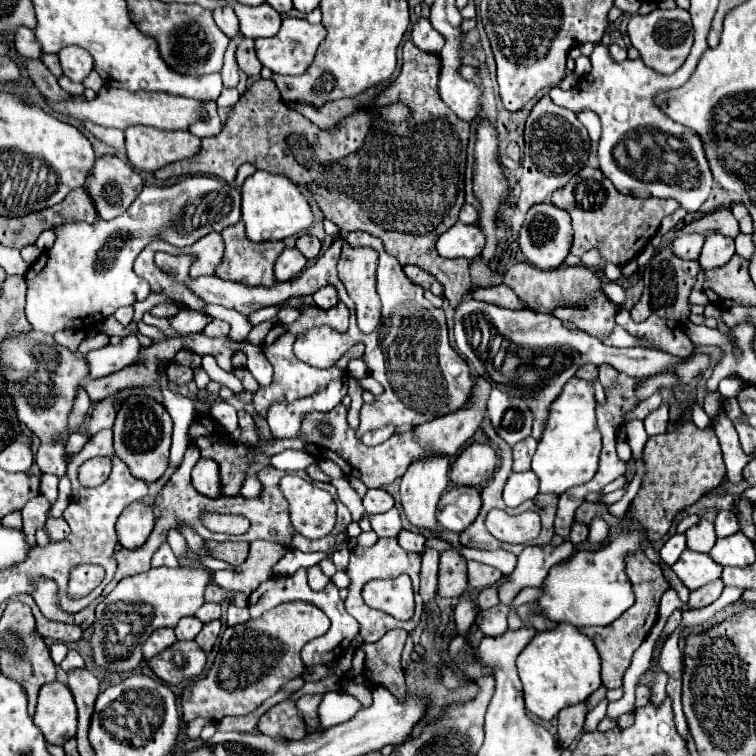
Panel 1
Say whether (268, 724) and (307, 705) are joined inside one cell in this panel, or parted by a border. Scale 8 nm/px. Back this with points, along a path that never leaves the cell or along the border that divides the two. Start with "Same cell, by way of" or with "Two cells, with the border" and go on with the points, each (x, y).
Two cells, with the border (296, 702), (297, 707), (299, 708), (299, 711), (301, 712), (303, 719), (305, 720), (306, 726), (308, 726), (309, 728), (309, 731)

